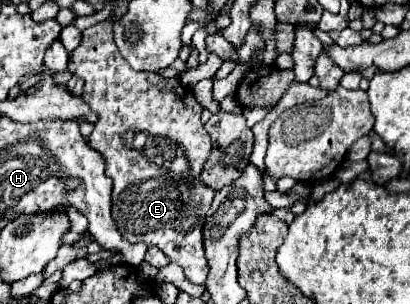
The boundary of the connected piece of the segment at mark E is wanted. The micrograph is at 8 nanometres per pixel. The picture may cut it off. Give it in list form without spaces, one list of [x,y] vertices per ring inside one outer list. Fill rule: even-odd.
[[[101,21],[83,31],[81,45],[71,53],[69,71],[85,81],[83,97],[99,115],[89,145],[103,155],[105,175],[113,181],[113,217],[119,233],[129,243],[143,241],[145,245],[159,247],[173,263],[183,267],[191,283],[203,285],[209,273],[203,249],[203,225],[215,189],[207,187],[201,179],[203,165],[211,153],[211,139],[205,133],[201,117],[197,117],[199,101],[189,89],[181,87],[177,77],[165,79],[159,73],[137,73],[131,69],[113,41],[111,21]]]

